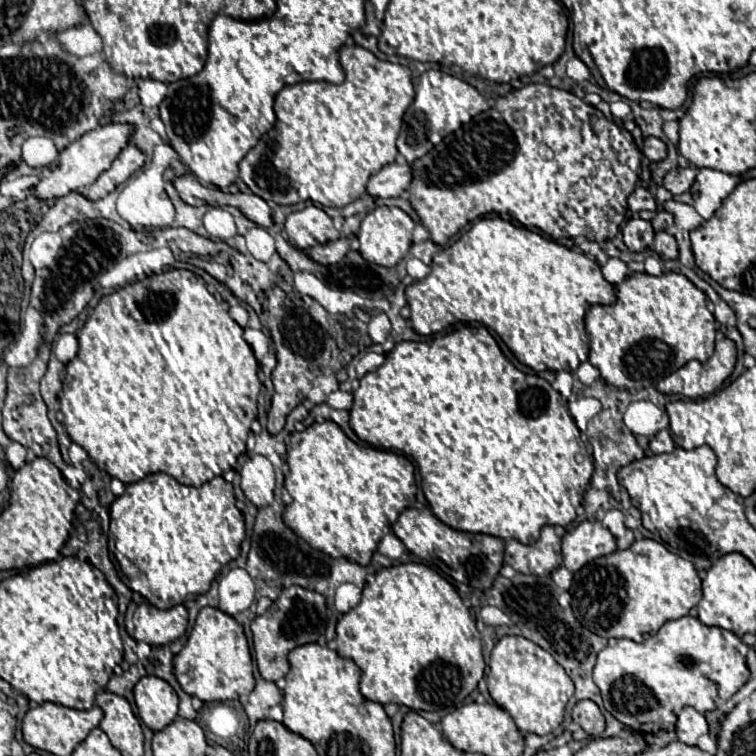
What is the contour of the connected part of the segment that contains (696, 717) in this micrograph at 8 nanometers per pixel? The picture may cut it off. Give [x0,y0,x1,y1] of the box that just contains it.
[677,707,709,745]

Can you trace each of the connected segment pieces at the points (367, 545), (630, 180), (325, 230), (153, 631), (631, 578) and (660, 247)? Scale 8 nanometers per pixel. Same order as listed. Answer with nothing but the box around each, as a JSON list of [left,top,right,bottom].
[[283,421,415,567],[409,83,641,245],[285,205,341,251],[125,601,187,647],[569,539,701,641],[655,231,677,259]]

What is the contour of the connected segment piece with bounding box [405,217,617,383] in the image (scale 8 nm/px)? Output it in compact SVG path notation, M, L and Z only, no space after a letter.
M501 217L475 221L465 235L433 257L431 273L423 281L409 285L405 295L411 309L411 325L419 335L439 333L457 322L479 322L489 328L502 353L517 369L526 375L537 374L550 383L556 378L552 371L573 373L589 357L589 337L583 323L585 311L597 303L611 305L617 301L615 287L605 281L597 261L583 253L573 253L539 233L515 227Z

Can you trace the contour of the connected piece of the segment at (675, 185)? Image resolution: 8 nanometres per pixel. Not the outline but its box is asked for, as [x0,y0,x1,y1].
[663,165,697,195]

